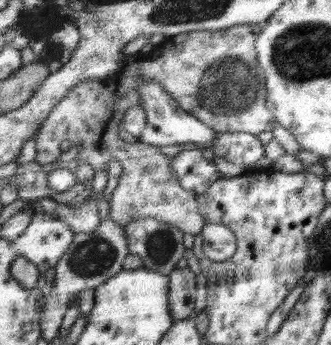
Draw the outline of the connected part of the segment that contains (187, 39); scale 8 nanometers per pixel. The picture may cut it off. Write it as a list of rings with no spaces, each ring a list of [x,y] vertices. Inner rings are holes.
[[[264,24],[235,25],[229,29],[217,31],[191,31],[168,37],[161,44],[151,48],[148,55],[141,52],[137,63],[127,71],[117,71],[113,76],[104,78],[90,78],[83,81],[53,107],[49,116],[40,124],[36,136],[38,156],[35,159],[41,165],[56,162],[62,153],[62,142],[81,144],[77,162],[88,162],[95,170],[107,171],[107,162],[110,158],[118,160],[123,167],[123,173],[112,193],[110,217],[120,225],[125,226],[140,218],[156,218],[176,226],[184,233],[194,237],[202,232],[207,224],[200,214],[196,195],[184,189],[172,174],[172,158],[162,155],[153,144],[137,141],[129,143],[119,137],[119,128],[122,126],[124,112],[132,106],[141,104],[140,95],[136,91],[141,84],[147,81],[157,81],[165,90],[172,94],[181,110],[201,119],[207,126],[217,132],[246,132],[253,135],[272,131],[278,125],[275,115],[266,105],[266,78],[264,71],[259,67],[255,51],[257,35],[263,31]]]

